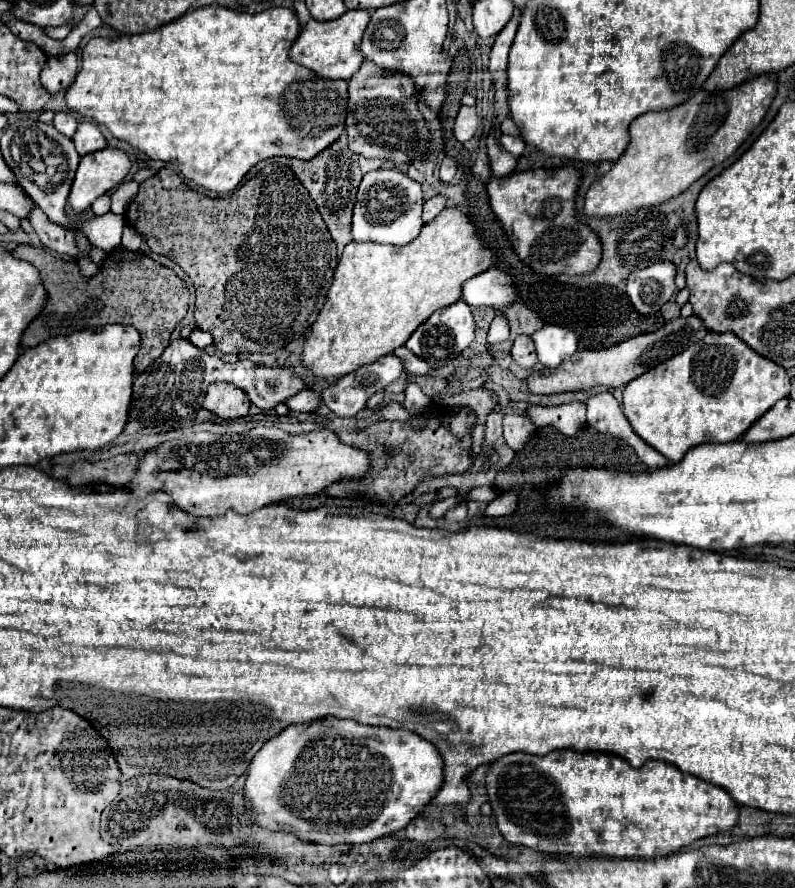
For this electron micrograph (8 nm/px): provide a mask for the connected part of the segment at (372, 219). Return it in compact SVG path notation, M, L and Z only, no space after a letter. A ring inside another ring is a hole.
M377 169L363 175L363 181L357 191L357 201L353 207L351 237L353 241L375 241L385 245L407 245L411 243L421 227L421 207L423 191L421 185L409 179L397 169Z

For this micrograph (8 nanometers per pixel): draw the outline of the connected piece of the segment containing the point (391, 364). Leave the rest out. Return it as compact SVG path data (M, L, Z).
M387 355L379 361L365 365L343 379L335 381L331 387L323 391L323 403L337 417L355 417L367 403L367 399L383 391L389 383L397 381L405 373L405 367L399 357Z

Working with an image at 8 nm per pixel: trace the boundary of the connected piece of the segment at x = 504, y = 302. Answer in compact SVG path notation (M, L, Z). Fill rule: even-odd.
M487 269L461 285L463 301L469 307L503 309L517 299L517 289L511 277L501 269Z

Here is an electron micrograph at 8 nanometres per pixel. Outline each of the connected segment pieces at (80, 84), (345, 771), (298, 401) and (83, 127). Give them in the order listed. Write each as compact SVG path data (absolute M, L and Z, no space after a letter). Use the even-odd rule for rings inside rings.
M209 5L203 9L187 11L179 19L175 19L159 29L141 33L141 35L121 35L117 39L93 37L83 47L81 71L77 73L73 85L65 91L65 103L69 105L69 109L73 113L87 117L87 119L93 119L99 125L105 125L113 137L127 141L135 149L147 153L151 159L177 163L179 171L187 179L195 181L197 185L201 185L209 191L215 191L215 193L229 193L241 183L241 179L249 173L249 169L255 167L259 161L269 159L269 157L277 157L277 155L297 157L297 159L313 159L319 151L323 151L323 147L329 147L343 131L345 111L347 111L347 81L325 79L319 75L315 75L315 79L313 79L311 69L305 69L297 63L293 63L287 53L289 53L291 43L297 39L297 35L299 35L299 21L291 9L271 7L271 9L265 9L261 13L251 15L251 13L235 13L235 11L225 9L221 5Z
M323 717L315 719L303 725L289 725L285 727L279 735L273 739L265 741L265 745L259 749L259 753L251 759L247 773L245 773L245 799L249 801L249 809L253 813L253 821L259 827L265 827L267 831L283 831L283 833L293 833L297 839L311 841L311 843L321 843L321 845L365 845L371 843L379 837L397 833L403 829L413 817L417 817L429 799L435 795L435 791L443 783L443 761L435 745L427 743L423 737L417 733L411 733L407 729L387 729L387 727L367 727L351 719L337 719L337 717Z
M305 389L293 397L289 397L285 401L285 405L291 409L291 411L315 411L319 405L321 405L321 395Z
M81 123L73 137L73 143L75 143L79 155L95 153L95 151L101 151L103 147L107 147L105 137L95 123Z

